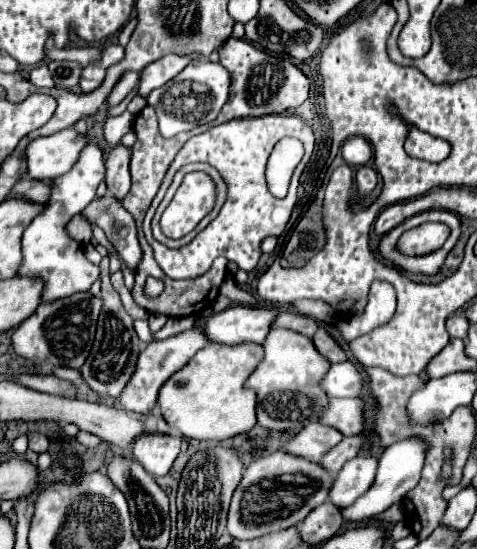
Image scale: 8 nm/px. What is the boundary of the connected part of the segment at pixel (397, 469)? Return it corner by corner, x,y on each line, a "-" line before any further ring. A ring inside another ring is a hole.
416,438
400,440
392,444
388,450
384,450
378,460
378,472
372,488
368,488
352,506
388,506
390,502
400,502
420,480
420,472
424,466
424,452
426,452
424,442

